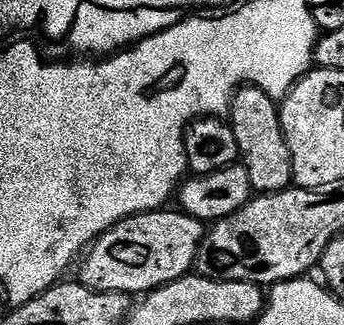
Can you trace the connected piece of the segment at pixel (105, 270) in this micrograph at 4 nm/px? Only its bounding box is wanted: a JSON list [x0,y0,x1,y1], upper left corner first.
[78,208,204,296]

